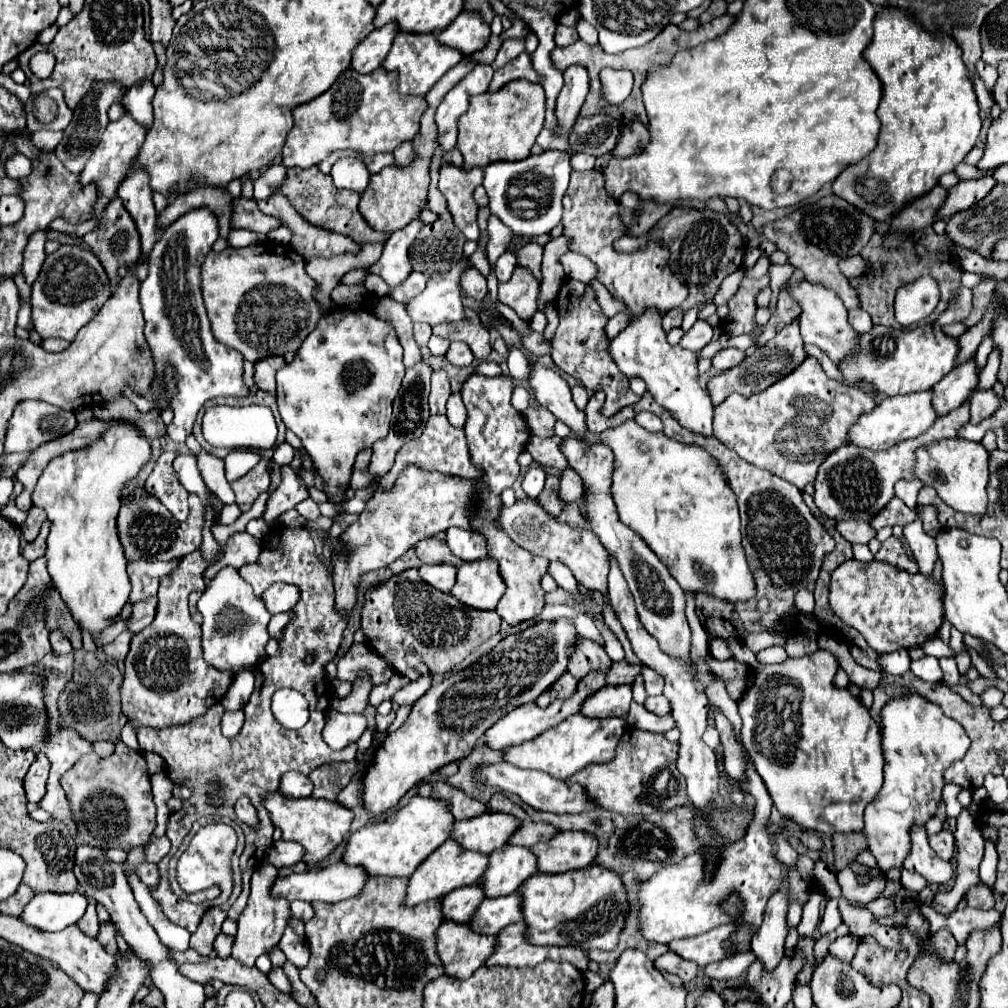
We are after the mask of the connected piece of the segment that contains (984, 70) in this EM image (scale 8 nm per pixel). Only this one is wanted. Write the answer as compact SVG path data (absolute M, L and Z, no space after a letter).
M979 61L977 71L979 71L979 77L983 79L983 83L987 85L987 89L991 91L995 87L995 83L997 83L997 69L991 67L991 65L985 65L983 61Z

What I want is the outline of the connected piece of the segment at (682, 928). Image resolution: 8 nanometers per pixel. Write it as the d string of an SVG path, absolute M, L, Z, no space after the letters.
M743 749L743 759L747 759L747 779L739 783L739 787L743 793L755 797L755 813L757 813L755 821L751 823L743 839L715 847L719 851L719 861L709 881L705 879L705 855L711 851L711 847L705 847L681 859L675 865L663 867L649 881L643 883L639 901L641 901L641 931L645 939L655 943L671 943L675 939L705 933L725 923L735 923L735 919L727 915L727 911L723 909L723 901L727 901L729 895L739 897L741 901L739 917L743 917L743 921L747 921L755 929L761 925L765 903L783 881L783 869L775 861L773 841L767 833L767 821L773 805L771 797L765 785L761 783L761 777L755 771L753 763L749 761L747 749Z

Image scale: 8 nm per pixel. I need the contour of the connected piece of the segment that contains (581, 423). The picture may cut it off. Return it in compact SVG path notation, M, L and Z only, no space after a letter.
M533 365L529 387L535 393L535 399L543 407L547 407L555 415L555 419L563 421L571 429L571 435L587 435L585 411L581 411L573 403L569 385L553 369Z

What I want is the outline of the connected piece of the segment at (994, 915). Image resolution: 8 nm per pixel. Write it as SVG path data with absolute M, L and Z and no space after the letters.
M929 905L921 907L925 919L931 923L933 933L939 929L949 929L953 933L953 937L957 939L959 945L963 945L969 937L971 931L975 929L991 929L1001 921L1001 913L997 909L989 909L989 911L979 911L973 907L965 907L955 911L949 917L939 917L939 913L935 913Z

